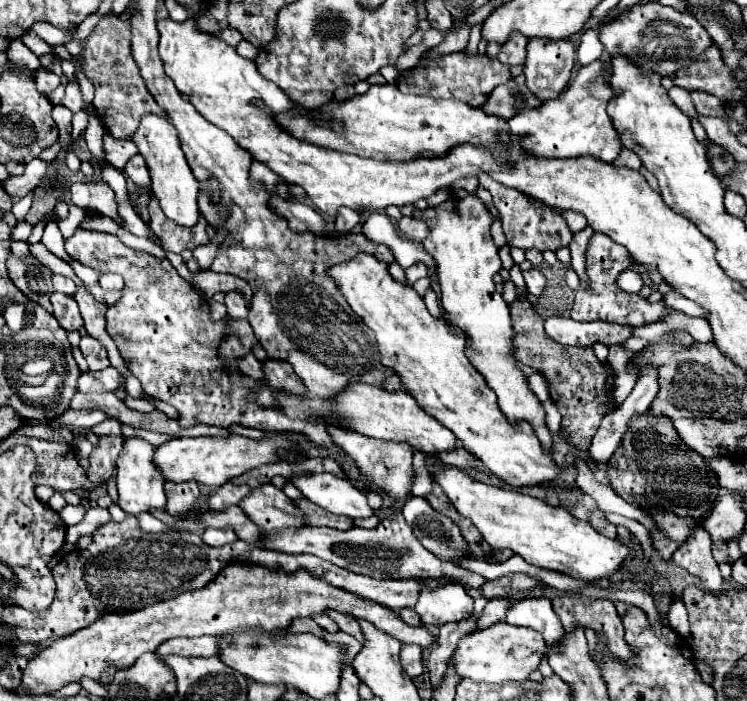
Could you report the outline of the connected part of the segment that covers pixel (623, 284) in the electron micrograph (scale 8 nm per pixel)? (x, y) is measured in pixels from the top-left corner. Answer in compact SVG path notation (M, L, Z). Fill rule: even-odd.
M626 270L619 275L617 285L626 292L639 293L643 286L642 276L636 270Z

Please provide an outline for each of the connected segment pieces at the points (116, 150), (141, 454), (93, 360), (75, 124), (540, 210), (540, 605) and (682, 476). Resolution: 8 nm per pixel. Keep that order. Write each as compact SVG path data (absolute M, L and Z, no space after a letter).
M105 134L103 138L103 144L105 144L105 152L107 152L107 164L123 170L125 164L131 160L131 156L139 154L139 148L137 144L133 144L131 140L115 140L113 136Z
M129 436L123 440L123 450L117 458L117 488L119 488L119 506L133 516L141 512L151 512L153 508L165 508L165 492L163 492L163 476L161 470L153 462L155 446L147 440Z
M85 334L85 336L81 338L79 348L81 348L81 352L83 352L83 356L85 356L87 364L89 364L89 370L97 370L97 368L99 368L99 360L101 360L99 356L107 354L107 350L103 348L103 344L97 342L95 338L91 338L89 334Z
M84 110L74 113L72 119L72 133L71 133L73 142L71 143L71 146L79 137L79 134L81 134L82 131L86 129L88 120L89 116Z
M481 174L479 184L483 188L487 188L491 192L491 196L493 196L493 204L497 208L497 214L499 214L499 220L503 224L503 232L507 236L509 246L515 246L515 248L521 248L521 250L537 248L539 252L545 252L545 250L557 252L559 248L569 246L569 242L573 238L573 232L565 224L565 218L561 216L559 210L555 212L549 206L535 206L523 192L499 184L489 174Z
M547 596L521 598L519 602L515 602L515 606L507 614L507 624L529 626L541 632L549 646L557 644L557 640L561 640L561 636L565 634Z
M645 412L633 426L627 428L627 438L621 440L621 446L609 460L609 482L615 494L627 502L639 506L661 506L677 516L705 518L719 496L717 474L705 464L695 450L691 450L673 428L673 422L665 416L651 416Z

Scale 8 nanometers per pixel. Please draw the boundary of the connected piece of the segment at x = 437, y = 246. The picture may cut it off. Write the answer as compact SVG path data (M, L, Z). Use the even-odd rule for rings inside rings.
M469 194L469 196L465 196L465 198L449 198L447 202L443 202L443 204L439 204L439 206L435 206L435 208L427 208L427 210L415 210L413 212L413 218L417 218L417 220L423 220L425 224L427 224L427 228L429 228L429 236L423 240L423 246L425 246L425 250L427 252L433 252L433 256L435 256L435 260L437 260L437 264L439 264L439 286L441 286L441 304L443 304L443 308L445 308L445 312L447 312L447 318L449 318L449 324L455 324L455 326L459 326L461 330L465 330L467 332L467 338L469 338L469 358L471 358L471 362L473 362L473 366L485 376L485 380L487 380L487 384L489 384L489 388L493 388L493 392L497 394L497 398L499 398L499 406L501 406L501 410L505 412L505 416L511 420L511 422L519 422L519 420L527 420L533 428L535 428L535 432L537 432L537 436L539 436L539 440L541 440L541 444L543 444L543 448L545 448L545 452L549 454L551 452L551 432L549 432L549 428L547 428L547 424L545 424L545 410L541 408L541 402L533 396L533 392L529 392L529 388L525 386L525 374L515 366L515 362L517 360L513 360L513 328L511 328L511 318L509 318L509 306L507 306L507 302L503 300L503 296L501 294L497 294L497 290L495 290L495 282L493 282L493 276L501 270L501 260L499 260L499 248L495 246L495 242L493 242L493 238L491 238L491 224L493 224L493 220L495 220L495 216L489 212L489 208L477 198L477 196L473 196L473 194Z

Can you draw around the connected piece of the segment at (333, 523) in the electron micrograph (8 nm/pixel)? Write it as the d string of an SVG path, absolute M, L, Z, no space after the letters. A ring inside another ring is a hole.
M301 498L298 507L304 513L304 522L308 526L337 528L337 530L349 530L353 528L353 520L347 516L335 516L329 514L306 498Z

